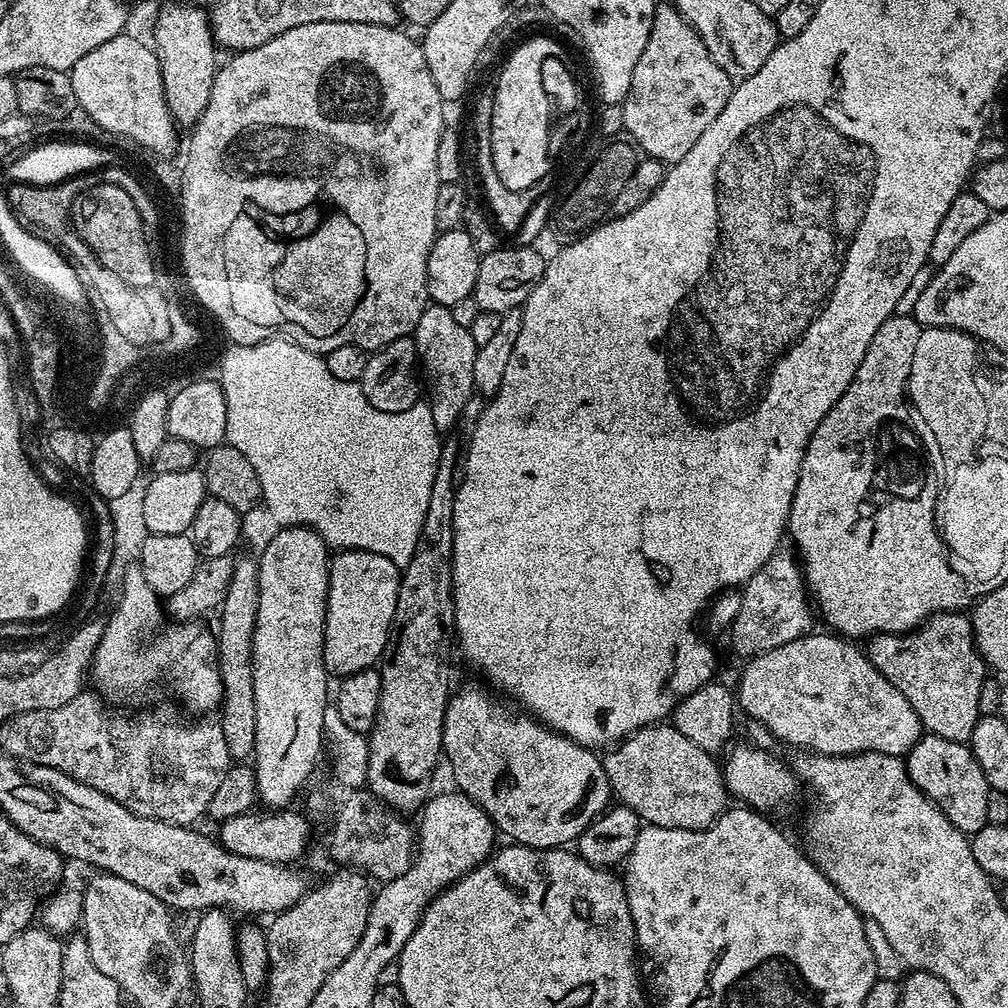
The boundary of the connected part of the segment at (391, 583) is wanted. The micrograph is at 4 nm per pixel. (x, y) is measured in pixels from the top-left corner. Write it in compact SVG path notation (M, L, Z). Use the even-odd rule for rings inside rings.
M351 546L345 547L345 552L340 552L331 557L328 565L328 601L326 602L326 614L324 615L324 665L328 667L329 673L343 678L349 676L351 672L361 672L364 668L371 668L384 655L384 647L388 645L388 634L392 630L392 619L394 610L398 606L398 590L400 589L401 569L390 562L390 558L382 558L382 554L374 554L366 550L360 550Z

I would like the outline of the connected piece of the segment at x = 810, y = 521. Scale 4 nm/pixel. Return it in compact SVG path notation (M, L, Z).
M894 314L890 318L886 318L886 322L882 322L882 326L878 326L874 338L870 338L870 346L866 346L866 354L862 358L850 386L846 386L842 398L838 398L838 402L830 410L830 414L826 414L826 418L822 418L822 422L808 439L808 445L802 458L798 486L794 490L786 532L790 540L792 536L793 542L796 543L795 551L798 553L799 559L803 561L804 579L809 593L814 597L819 619L821 616L832 627L829 629L833 633L844 638L856 638L852 636L871 638L882 632L908 634L919 628L925 620L935 617L941 612L955 612L963 609L965 607L963 604L968 600L969 589L966 587L965 581L953 570L948 549L945 548L936 529L937 469L931 459L927 460L924 457L924 448L920 445L919 438L900 421L907 412L910 412L909 405L906 403L906 393L910 366L914 362L914 350L918 346L921 331L921 324L913 315L898 316Z

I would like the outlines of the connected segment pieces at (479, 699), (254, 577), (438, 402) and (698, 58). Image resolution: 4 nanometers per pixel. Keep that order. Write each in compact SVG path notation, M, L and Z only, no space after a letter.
M464 688L457 696L455 693L449 699L448 709L444 715L444 747L442 752L446 760L448 756L449 762L452 763L452 776L456 779L455 787L463 792L465 796L469 796L476 804L482 806L497 829L503 835L505 832L509 836L507 838L509 841L523 844L525 848L559 848L571 845L582 834L582 830L586 830L586 826L590 826L590 822L594 822L597 816L603 814L604 809L609 807L610 801L613 799L614 793L610 782L606 778L606 770L601 757L593 749L582 747L568 736L563 736L561 732L553 732L551 728L541 724L539 720L531 715L520 715L524 716L511 716L498 701L491 700L480 688Z
M244 556L235 561L232 580L220 606L220 632L217 631L216 634L217 660L224 694L220 707L220 723L224 728L230 754L238 762L247 759L255 751L256 745L257 711L254 707L252 656L258 606L258 568L259 561L255 557Z
M429 303L422 318L418 318L414 339L416 354L422 365L423 375L426 377L426 388L432 391L430 403L434 414L434 426L437 433L448 434L452 427L460 423L463 407L472 394L474 382L474 358L477 344L468 333L468 324L456 317L457 313L450 308L443 308L440 304Z
M657 3L656 13L654 14L652 25L650 26L650 38L646 38L646 50L642 50L642 58L638 58L638 66L634 66L634 74L630 78L628 97L624 100L622 105L624 110L624 132L627 133L635 143L639 144L642 150L646 150L646 154L650 154L654 158L664 161L665 165L674 165L682 158L686 158L690 146L694 146L694 142L698 142L698 138L702 138L702 133L706 130L706 126L710 126L710 122L714 122L714 118L718 118L718 114L722 114L722 106L726 106L733 87L733 77L728 76L726 70L722 70L722 66L718 66L718 62L714 62L714 58L710 58L710 50L706 50L702 38L688 25L686 18L677 10L675 3Z

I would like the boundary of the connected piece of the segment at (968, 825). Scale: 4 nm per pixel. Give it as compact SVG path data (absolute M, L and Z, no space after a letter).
M924 734L906 753L906 763L914 786L918 786L926 798L935 802L942 814L946 814L946 818L958 826L958 830L971 834L988 825L986 802L990 789L986 774L982 774L982 766L978 766L967 743L959 744L950 738Z

